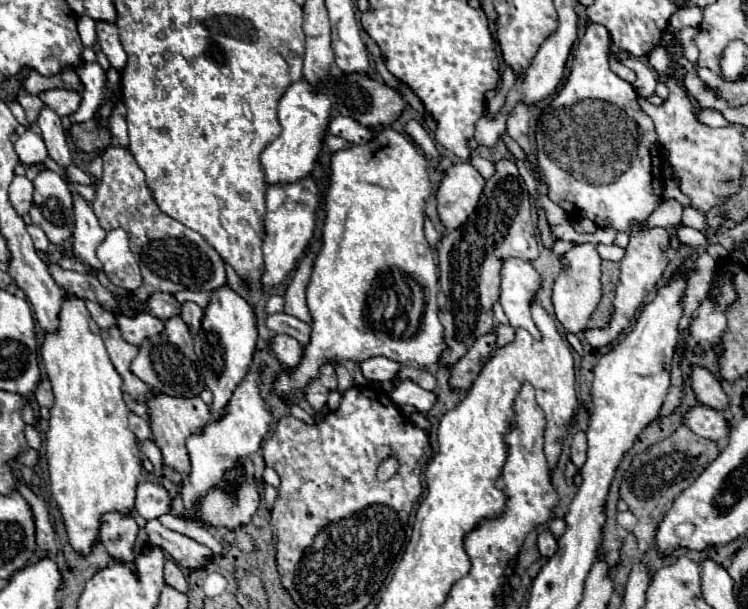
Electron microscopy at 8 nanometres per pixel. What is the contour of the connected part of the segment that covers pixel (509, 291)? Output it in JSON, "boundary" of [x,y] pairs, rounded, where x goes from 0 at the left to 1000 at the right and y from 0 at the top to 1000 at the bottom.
{"boundary":[[[682,424],[671,440],[671,483],[668,499],[682,525],[684,539],[701,539],[714,555],[722,555],[722,545],[709,519],[709,502],[722,476],[722,450],[709,430]]]}

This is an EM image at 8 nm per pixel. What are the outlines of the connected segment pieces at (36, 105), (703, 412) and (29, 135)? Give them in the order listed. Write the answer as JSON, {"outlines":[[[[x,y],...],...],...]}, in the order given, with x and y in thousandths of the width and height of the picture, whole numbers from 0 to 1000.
{"outlines":[[[[27,151],[27,154],[24,154],[24,167],[29,171],[40,207],[45,207],[48,197],[51,197],[53,181],[59,177],[59,167],[56,167],[51,158],[43,158],[43,154],[35,154],[35,151]]],[[[947,667],[925,670],[914,690],[917,690],[917,700],[922,700],[928,706],[928,713],[955,722],[960,729],[968,729],[976,713],[973,690],[963,677],[947,670]]],[[[43,210],[35,213],[19,236],[21,253],[27,259],[27,266],[32,269],[51,269],[61,263],[61,240],[59,230],[51,217],[45,217]]]]}

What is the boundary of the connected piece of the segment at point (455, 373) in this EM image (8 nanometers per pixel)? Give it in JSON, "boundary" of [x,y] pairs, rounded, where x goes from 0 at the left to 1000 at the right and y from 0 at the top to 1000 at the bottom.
{"boundary":[[[652,545],[652,548],[642,552],[634,562],[634,568],[607,598],[602,631],[607,637],[626,640],[631,634],[631,627],[634,627],[634,614],[639,621],[644,601],[655,591],[655,581],[660,578],[660,571],[663,571],[663,548],[660,545]]]}

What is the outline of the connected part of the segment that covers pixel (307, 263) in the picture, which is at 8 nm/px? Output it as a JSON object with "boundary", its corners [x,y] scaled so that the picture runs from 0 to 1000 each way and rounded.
{"boundary":[[[425,391],[417,407],[412,411],[412,417],[401,427],[398,433],[398,443],[382,476],[382,499],[380,499],[380,512],[382,516],[390,516],[396,522],[401,522],[404,529],[417,529],[417,519],[414,519],[414,509],[409,502],[409,470],[412,470],[412,460],[414,460],[414,450],[417,450],[417,437],[420,437],[420,427],[425,420],[430,407],[430,391]]]}

